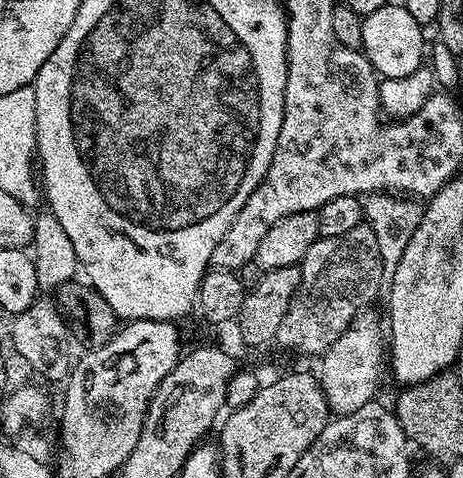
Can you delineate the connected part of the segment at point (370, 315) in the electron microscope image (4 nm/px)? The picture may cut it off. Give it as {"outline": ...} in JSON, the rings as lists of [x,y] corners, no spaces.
{"outline":[[[375,308],[361,311],[349,328],[333,340],[330,348],[321,355],[320,362],[323,363],[317,369],[317,377],[332,415],[357,412],[357,408],[365,408],[365,404],[373,401],[379,390],[379,373],[385,370],[385,326],[379,323]]]}

